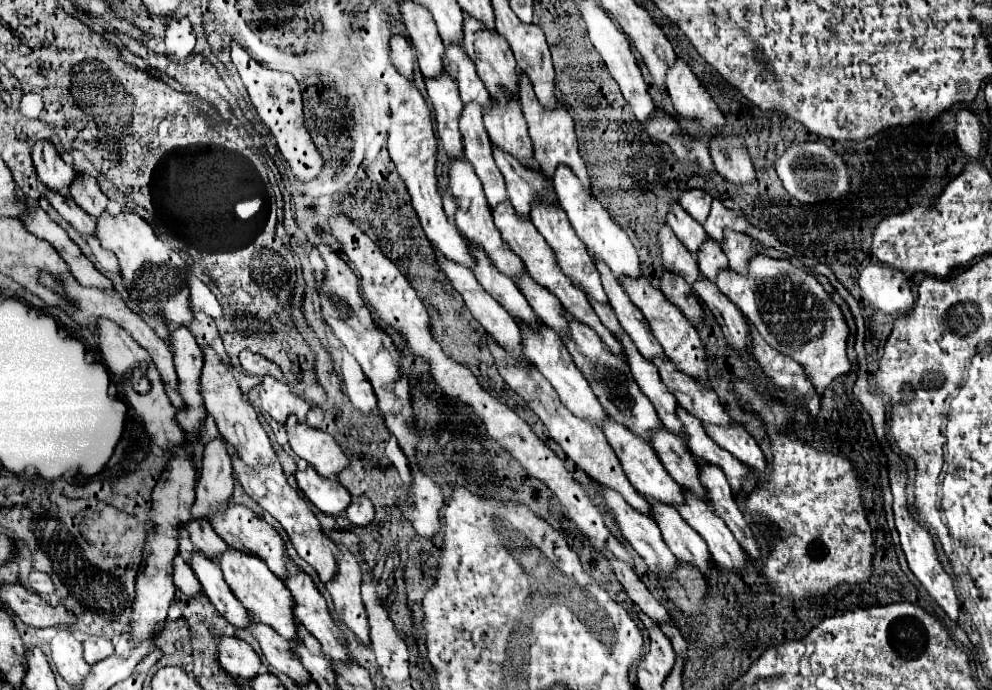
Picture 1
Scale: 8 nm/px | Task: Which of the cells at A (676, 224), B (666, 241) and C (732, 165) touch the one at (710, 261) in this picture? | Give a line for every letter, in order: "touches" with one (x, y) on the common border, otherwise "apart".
A: touches (700, 245)
B: touches (698, 265)
C: apart

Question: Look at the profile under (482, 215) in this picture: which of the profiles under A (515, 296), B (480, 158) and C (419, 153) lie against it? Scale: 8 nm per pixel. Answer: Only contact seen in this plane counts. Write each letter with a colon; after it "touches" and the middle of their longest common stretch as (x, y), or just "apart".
A: touches (492, 262)
B: touches (480, 181)
C: touches (460, 232)

